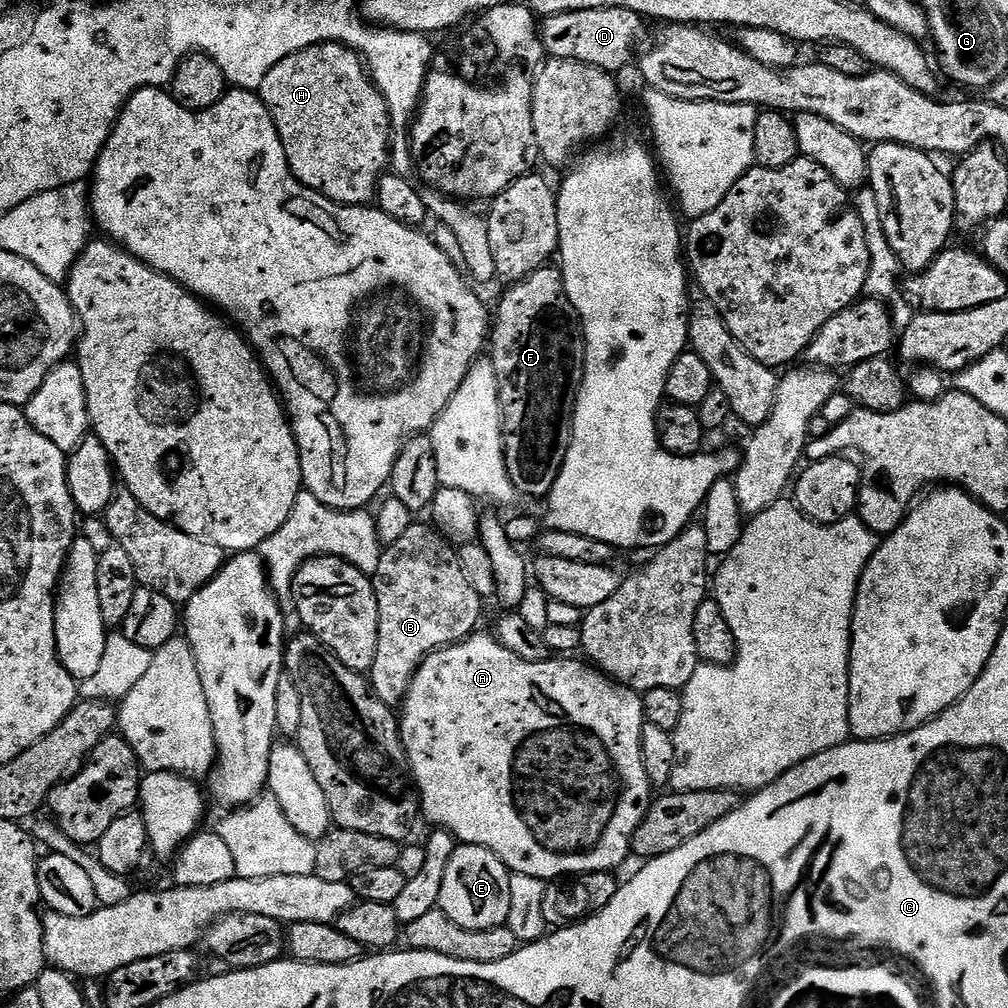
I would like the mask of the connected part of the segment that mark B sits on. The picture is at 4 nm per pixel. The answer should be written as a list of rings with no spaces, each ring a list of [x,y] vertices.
[[[413,522],[402,538],[381,551],[378,570],[371,581],[378,598],[378,654],[374,654],[370,683],[374,695],[386,707],[395,709],[403,705],[412,675],[431,652],[458,644],[477,631],[482,598],[478,590],[470,586],[470,578],[466,578],[459,551],[436,528],[420,522]]]

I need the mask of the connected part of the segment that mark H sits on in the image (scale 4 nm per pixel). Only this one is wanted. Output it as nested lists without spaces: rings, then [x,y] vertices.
[[[315,44],[306,50],[298,50],[298,54],[290,54],[290,58],[282,58],[282,62],[278,62],[278,66],[274,66],[274,70],[270,70],[270,74],[266,74],[266,78],[262,78],[258,95],[262,98],[266,110],[270,110],[270,118],[274,118],[274,126],[278,130],[278,138],[282,138],[282,150],[286,150],[286,162],[290,166],[290,170],[297,182],[304,185],[305,188],[330,198],[336,204],[368,206],[375,201],[378,182],[381,176],[385,175],[390,168],[388,143],[392,133],[392,119],[388,113],[386,98],[376,89],[376,83],[368,75],[368,69],[361,53],[348,48],[344,44]]]

